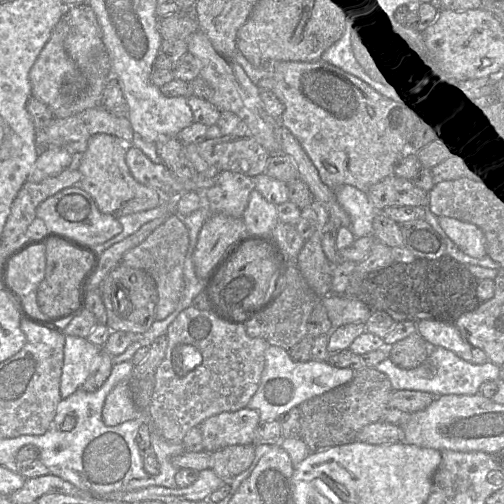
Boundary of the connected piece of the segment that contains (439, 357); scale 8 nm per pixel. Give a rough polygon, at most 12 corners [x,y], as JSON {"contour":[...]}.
{"contour":[[441,346],[414,369],[375,369],[394,391],[478,394],[500,366],[472,364]]}

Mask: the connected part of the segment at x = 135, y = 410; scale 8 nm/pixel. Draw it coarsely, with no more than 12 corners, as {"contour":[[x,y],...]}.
{"contour":[[128,382],[111,390],[102,409],[107,426],[144,416]]}

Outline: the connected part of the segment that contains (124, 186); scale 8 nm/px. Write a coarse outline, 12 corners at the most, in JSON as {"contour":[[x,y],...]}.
{"contour":[[93,135],[79,186],[116,218],[163,202],[126,163],[114,135]]}

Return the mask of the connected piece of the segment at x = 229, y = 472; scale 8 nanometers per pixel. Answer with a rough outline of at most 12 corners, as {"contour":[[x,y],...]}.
{"contour":[[253,445],[210,453],[211,470],[228,481],[255,457]]}

